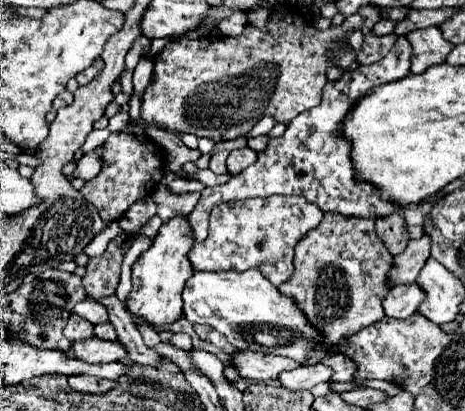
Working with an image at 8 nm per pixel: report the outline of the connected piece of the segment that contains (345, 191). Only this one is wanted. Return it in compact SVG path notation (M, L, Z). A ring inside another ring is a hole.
M398 37L394 47L382 61L372 65L360 65L358 69L344 73L340 79L328 81L328 85L324 85L322 103L294 117L294 121L288 123L286 133L282 137L270 139L266 149L258 153L258 161L254 165L250 165L248 169L232 177L228 183L206 187L202 191L202 197L196 209L188 215L196 229L196 241L204 241L204 237L208 235L208 217L204 217L204 211L210 213L214 205L232 201L232 199L302 195L306 197L308 203L318 205L324 213L336 211L340 215L366 217L366 219L378 219L378 217L388 217L392 213L398 213L402 209L400 205L394 205L392 201L384 201L380 189L356 177L356 169L350 157L352 143L344 137L342 123L344 123L344 117L350 113L350 109L362 97L366 97L366 93L372 87L406 77L410 73L410 63L412 63L410 59L412 59L410 41L406 37Z

